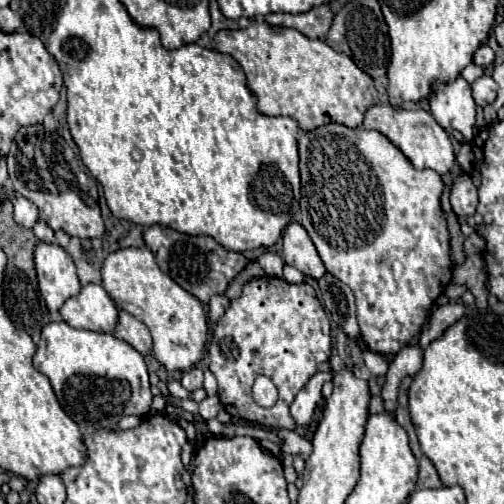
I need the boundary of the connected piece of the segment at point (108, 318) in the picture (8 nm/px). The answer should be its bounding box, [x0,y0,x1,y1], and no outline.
[60,284,118,332]

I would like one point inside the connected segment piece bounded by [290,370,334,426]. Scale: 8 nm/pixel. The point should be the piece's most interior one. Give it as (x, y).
(302, 408)

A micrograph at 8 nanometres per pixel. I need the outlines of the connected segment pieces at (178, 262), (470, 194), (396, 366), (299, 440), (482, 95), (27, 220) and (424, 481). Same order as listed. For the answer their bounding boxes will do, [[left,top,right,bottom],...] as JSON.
[[144,226,246,304],[450,172,478,216],[382,346,422,412],[276,428,312,458],[472,76,498,106],[14,196,38,228],[416,456,442,488]]

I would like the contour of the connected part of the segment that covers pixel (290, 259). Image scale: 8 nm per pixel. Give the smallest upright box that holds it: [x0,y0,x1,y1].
[282,222,326,280]

